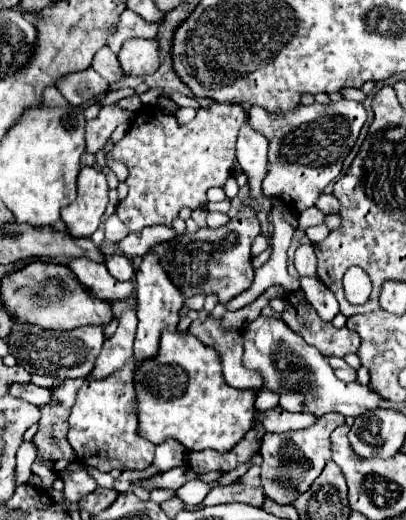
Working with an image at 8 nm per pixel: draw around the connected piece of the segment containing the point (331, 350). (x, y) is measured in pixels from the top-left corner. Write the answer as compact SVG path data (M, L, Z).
M296 289L284 297L286 309L282 313L284 323L304 337L304 341L316 347L326 357L346 357L360 347L358 335L346 335L346 327L336 329L318 317L316 309L304 297L302 289Z

